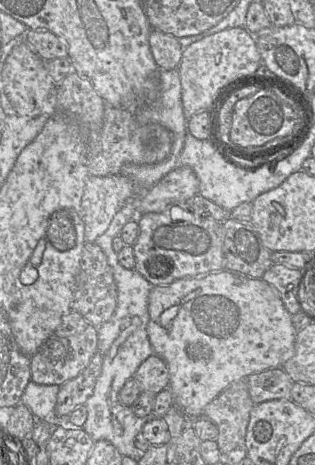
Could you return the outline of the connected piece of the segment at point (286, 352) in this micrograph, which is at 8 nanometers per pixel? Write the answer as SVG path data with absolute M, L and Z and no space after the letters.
M221 270L200 277L186 277L167 285L153 286L148 296L149 322L147 334L154 353L167 364L169 372L169 389L174 399L174 406L192 418L203 417L204 408L230 384L248 376L271 368L282 368L283 364L294 354L297 331L292 323L292 316L285 308L278 291L262 278L251 278L246 275Z

